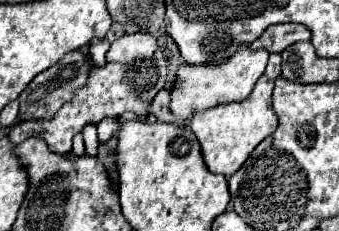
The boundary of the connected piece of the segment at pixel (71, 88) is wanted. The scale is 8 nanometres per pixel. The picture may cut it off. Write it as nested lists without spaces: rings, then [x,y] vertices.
[[[77,50],[77,52],[65,54],[57,64],[53,64],[53,68],[47,68],[45,72],[37,74],[31,80],[31,84],[27,84],[27,88],[19,96],[19,104],[21,104],[19,120],[21,122],[27,122],[27,120],[53,120],[57,110],[73,98],[73,92],[87,84],[89,68],[91,68],[91,64],[89,64],[87,56],[81,50]]]

